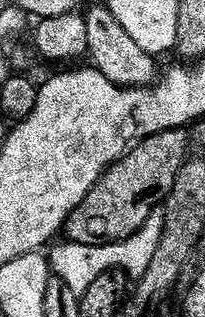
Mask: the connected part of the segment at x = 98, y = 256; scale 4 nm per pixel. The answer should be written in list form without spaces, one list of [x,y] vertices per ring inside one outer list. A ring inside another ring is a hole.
[[[164,209],[151,212],[145,229],[135,232],[135,236],[115,244],[88,246],[65,240],[62,241],[62,246],[54,245],[52,250],[54,249],[53,266],[57,269],[54,270],[56,277],[62,278],[78,296],[87,292],[87,288],[91,287],[91,284],[108,270],[122,270],[133,280],[141,278],[147,272],[147,268],[151,268],[151,259],[155,256],[155,248],[159,248],[159,240],[163,236],[164,219]]]

